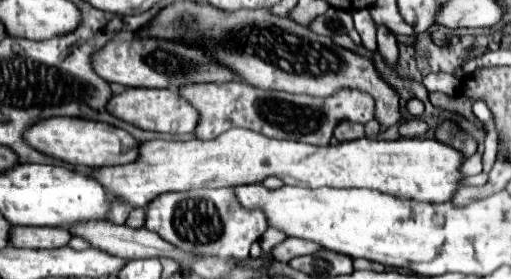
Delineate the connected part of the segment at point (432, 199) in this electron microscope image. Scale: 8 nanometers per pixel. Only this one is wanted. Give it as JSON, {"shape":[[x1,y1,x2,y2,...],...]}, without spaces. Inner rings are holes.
{"shape":[[229,129,221,133,219,137,211,141,163,141,163,139,151,139,141,143,141,157,133,165,111,165,101,169,91,169,89,175,101,181,105,193,109,193,109,201,129,201,135,207,145,207,149,201,153,201,161,193,171,191,189,191,189,189,201,189,201,187,237,187,237,185,249,185,249,183,261,183,265,177,275,175,285,185,297,185,297,187,365,187,375,189,387,195,405,197,411,201,425,201,425,203,445,203,453,197,453,193,459,189,459,179,463,177,459,173,459,165,463,163,463,155,455,151,453,147,439,143,435,139,397,139,397,141,383,141,383,139,355,139,345,141,337,145,317,147,307,145,299,141,277,141,263,137,261,133,249,131,249,129]]}

